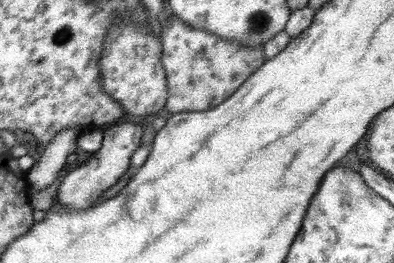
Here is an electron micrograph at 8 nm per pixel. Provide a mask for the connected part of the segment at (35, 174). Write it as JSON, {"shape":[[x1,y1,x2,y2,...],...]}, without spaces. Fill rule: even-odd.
{"shape":[[64,129,50,139,39,161,26,173,30,192,46,188,58,178,58,173,66,166,68,155,76,152,80,135,76,129]]}

